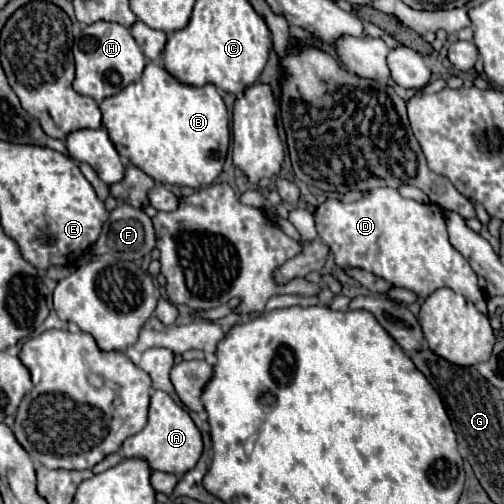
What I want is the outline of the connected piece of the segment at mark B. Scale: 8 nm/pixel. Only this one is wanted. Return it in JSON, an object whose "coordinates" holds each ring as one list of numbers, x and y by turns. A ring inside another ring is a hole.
{"coordinates":[[146,63,142,79,138,83,130,83,126,89,122,89,122,93,104,99,100,103,100,111,102,127,108,131,108,137,110,141,114,141,114,147,118,149,120,157,142,169,156,183,200,189,214,183,214,179,222,173,230,145,230,127,226,105,214,85,182,85,162,65]]}

